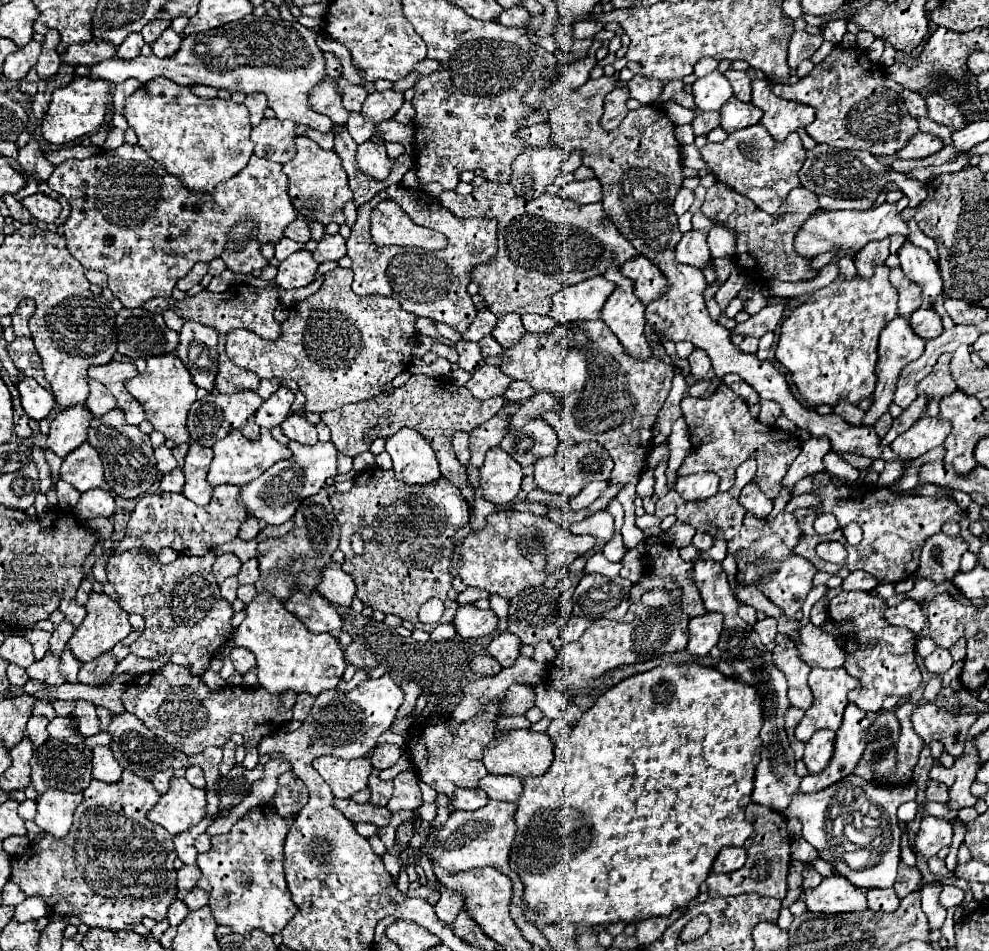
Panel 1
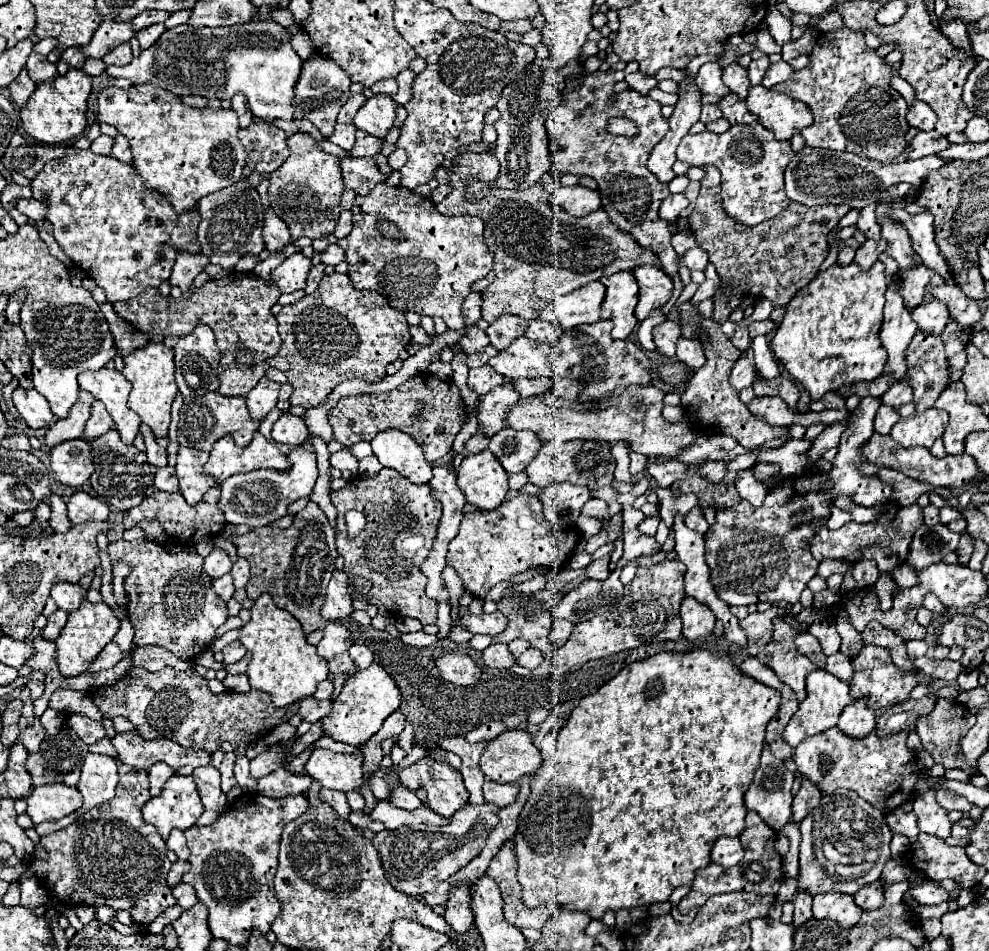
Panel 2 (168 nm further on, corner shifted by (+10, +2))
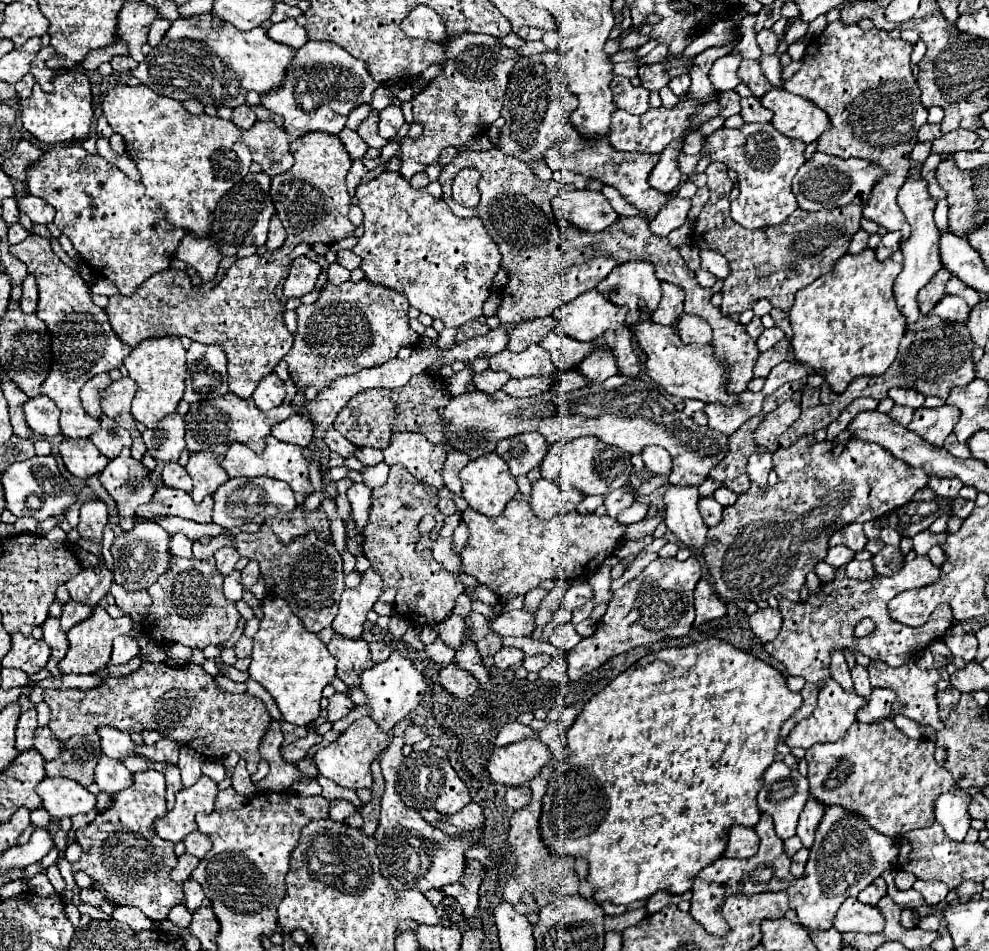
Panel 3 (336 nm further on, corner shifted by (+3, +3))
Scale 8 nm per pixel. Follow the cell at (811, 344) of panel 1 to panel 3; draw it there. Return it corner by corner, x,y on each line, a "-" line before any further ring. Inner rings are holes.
865,248
861,254
845,254
831,272
819,276
813,284
797,292
795,304
789,310
789,322
793,328
793,354
797,362
809,364
815,372
819,372
831,384
833,392
845,392
853,378
881,376
895,360
899,342
907,330
907,320
903,320
893,296
893,284
901,270
901,264
893,262
891,258
879,262
875,252

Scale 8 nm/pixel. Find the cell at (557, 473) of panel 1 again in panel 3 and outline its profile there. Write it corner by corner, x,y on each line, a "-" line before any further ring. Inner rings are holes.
585,436
565,444
553,444
541,464
541,476
557,486
571,486
581,494
609,494
629,482
633,472
631,454
615,446
607,446
595,436

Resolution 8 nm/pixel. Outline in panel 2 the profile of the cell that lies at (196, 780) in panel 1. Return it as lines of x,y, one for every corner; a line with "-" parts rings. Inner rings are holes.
198,767
194,769
192,777
198,785
202,805
206,807
204,815
196,821
196,825
198,827
210,825
220,815
220,809
226,807
226,795
220,789
220,773
216,767

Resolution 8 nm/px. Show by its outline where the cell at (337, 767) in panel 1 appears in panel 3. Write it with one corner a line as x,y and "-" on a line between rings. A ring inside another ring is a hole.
359,718
355,720
333,744
321,748
315,754
315,764
321,772
321,776
333,780
339,786
359,790
359,788
371,788
373,778
371,778
371,762
391,744
391,736
381,732
381,728
371,720
371,718

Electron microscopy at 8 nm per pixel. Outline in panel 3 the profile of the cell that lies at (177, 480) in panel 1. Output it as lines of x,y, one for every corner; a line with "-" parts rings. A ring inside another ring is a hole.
165,464
161,476
163,476
163,484
165,486
191,492
191,478
189,478
189,474
187,474
187,470
183,466
179,466
179,464

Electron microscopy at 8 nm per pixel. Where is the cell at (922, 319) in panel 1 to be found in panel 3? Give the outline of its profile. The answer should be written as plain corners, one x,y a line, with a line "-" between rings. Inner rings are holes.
945,296
933,308
933,314
937,314
939,318
945,318
945,320
953,320
953,322
965,322
967,316
969,316
969,312
971,312
971,308
959,296

